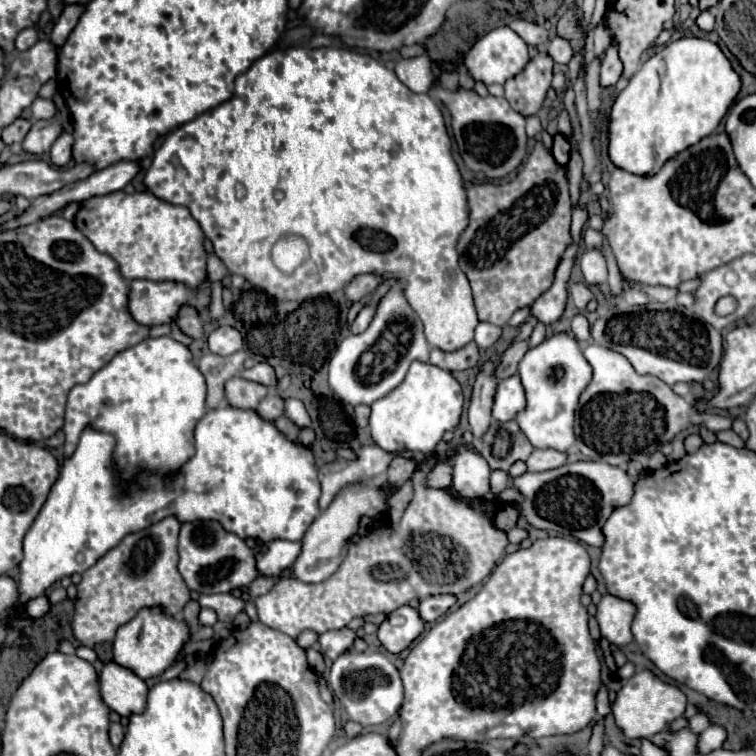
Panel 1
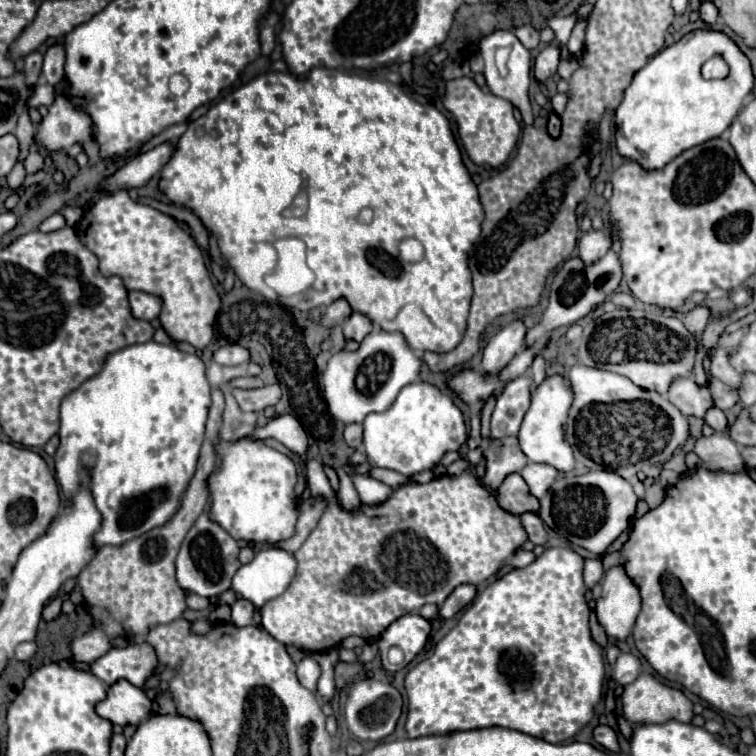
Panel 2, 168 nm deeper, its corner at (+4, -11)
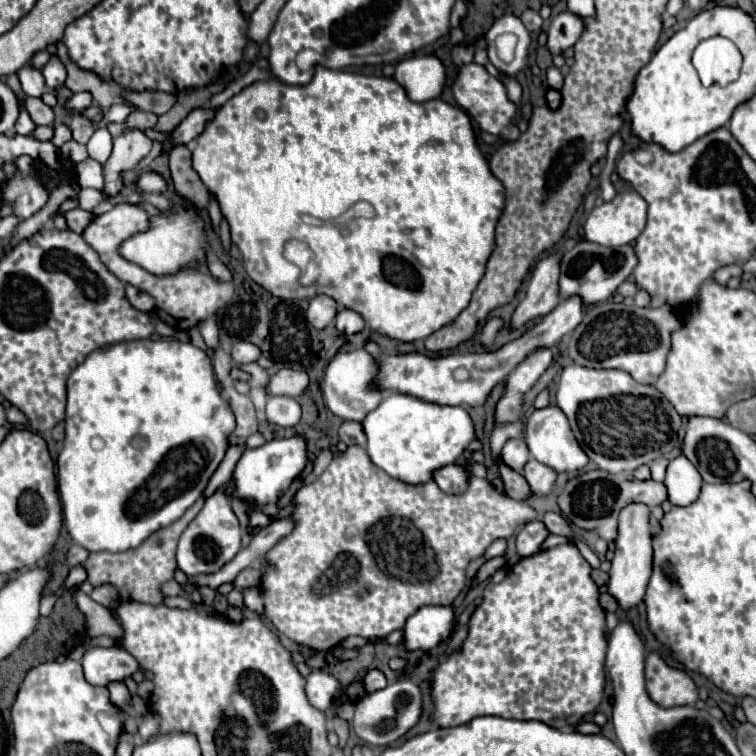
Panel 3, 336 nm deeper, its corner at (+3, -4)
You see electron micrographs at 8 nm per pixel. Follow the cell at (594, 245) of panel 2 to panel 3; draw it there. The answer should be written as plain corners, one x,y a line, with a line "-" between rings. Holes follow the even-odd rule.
636,191
618,193
610,203
594,207
584,225
584,237
606,247
634,243
646,227
648,203

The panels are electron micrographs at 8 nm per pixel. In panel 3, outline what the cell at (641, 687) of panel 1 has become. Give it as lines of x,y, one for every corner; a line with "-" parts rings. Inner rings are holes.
650,651
646,657
646,689
658,705
694,705
698,699
696,685
686,671
670,667
660,653

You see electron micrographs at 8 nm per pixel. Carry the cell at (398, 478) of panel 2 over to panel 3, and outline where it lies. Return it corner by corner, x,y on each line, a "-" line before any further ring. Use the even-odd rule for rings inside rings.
462,459
462,463
454,463
454,465
446,465
444,469
436,471
434,481
438,483
438,487
444,493
450,495
458,495
464,493
468,489
468,479
470,479
470,471
466,467
466,459

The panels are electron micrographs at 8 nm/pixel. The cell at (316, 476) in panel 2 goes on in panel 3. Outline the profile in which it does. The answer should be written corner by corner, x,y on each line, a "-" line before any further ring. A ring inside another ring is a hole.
360,445
348,447
342,455
332,459
332,463
324,469
324,473
314,483
300,487
296,491
296,495
292,497
292,507
294,509
288,515
290,521
294,523
292,533
282,537
258,563
260,571
262,571
262,595
264,595
264,607
266,607
264,615
272,621
272,625
278,629
278,633
286,635
288,639
292,639
300,645
308,645
316,651
322,651
322,653
328,653
330,649
340,645
350,635
360,635
366,639
386,637
388,633
402,629
406,625
406,619
424,605
452,605
452,601
458,597
458,593
466,585
468,563
476,557
482,557
492,541
496,541
500,537
510,539
522,525
526,525
528,521
538,517
538,513
532,507
528,507
522,501
516,501
516,499
496,493
496,489
486,479
478,479
478,477
470,477
470,487
462,495
446,495
434,481
430,481
428,485
420,485
420,487
404,485
402,481
396,481
396,479
388,477
386,473
380,473
380,469
376,469
376,465
372,465
370,457
366,455
366,449

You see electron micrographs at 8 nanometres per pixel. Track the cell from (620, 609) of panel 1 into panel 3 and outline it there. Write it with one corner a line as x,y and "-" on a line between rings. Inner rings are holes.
628,503
618,517
618,539
610,569
608,593
618,599
620,607
630,609
644,599
648,579
652,575
652,531
650,531
650,507
644,503

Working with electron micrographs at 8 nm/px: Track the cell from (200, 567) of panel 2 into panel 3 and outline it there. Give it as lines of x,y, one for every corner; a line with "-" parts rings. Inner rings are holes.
218,489
210,499
206,499
204,509
180,535
176,551
178,569
182,569
190,577
200,573
216,573
238,551
240,551
240,523
230,507
230,499
224,495
224,489

